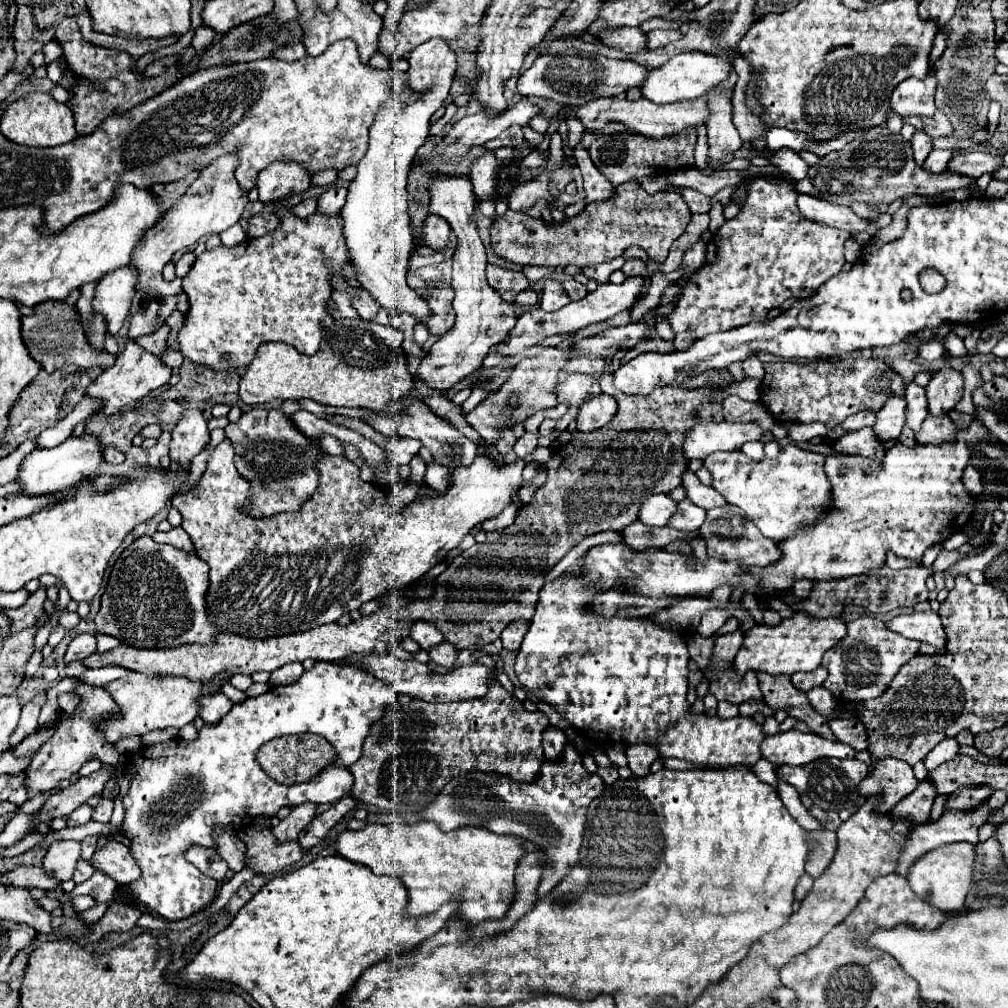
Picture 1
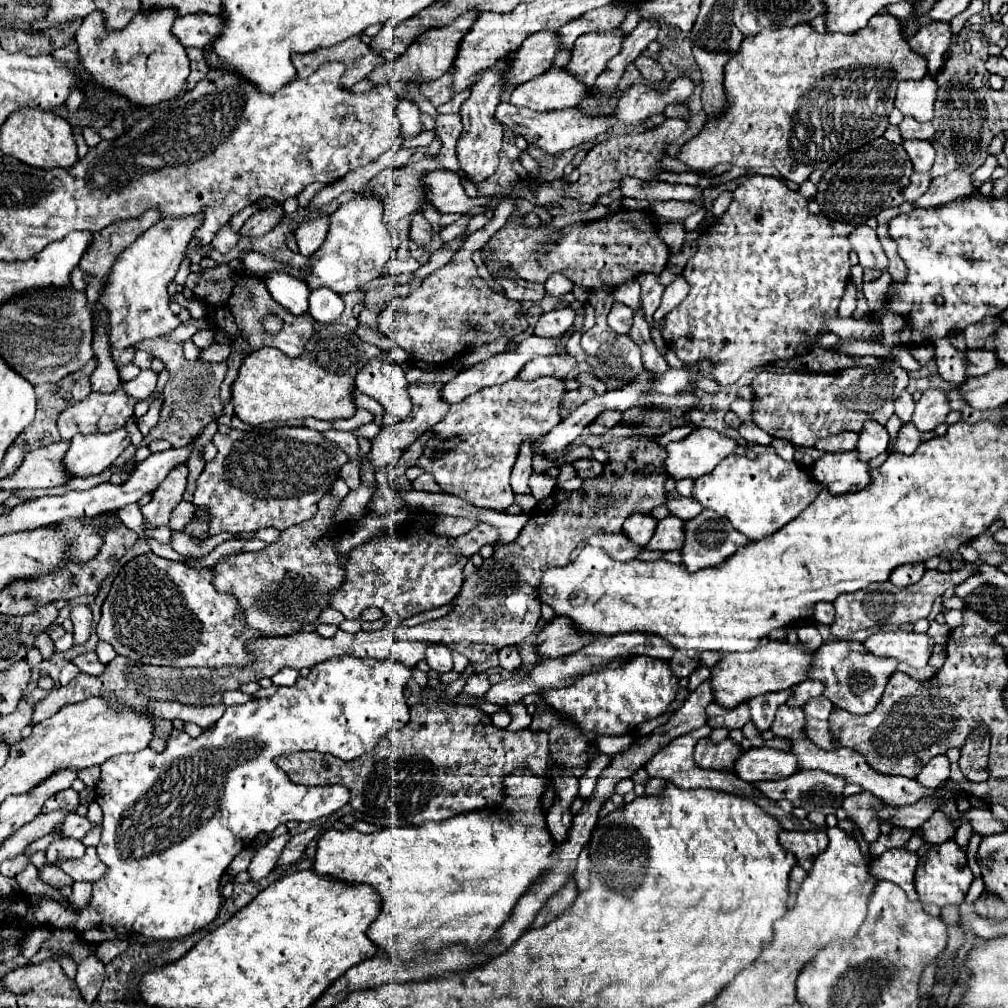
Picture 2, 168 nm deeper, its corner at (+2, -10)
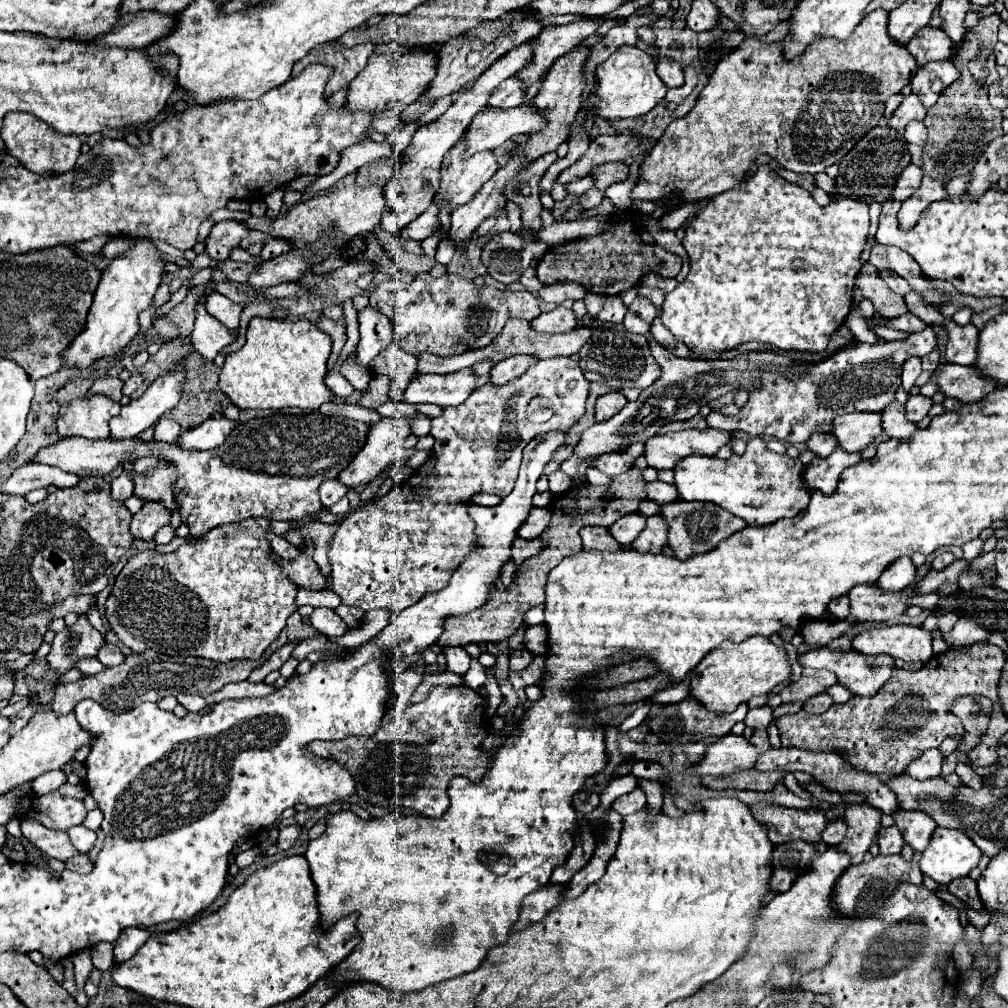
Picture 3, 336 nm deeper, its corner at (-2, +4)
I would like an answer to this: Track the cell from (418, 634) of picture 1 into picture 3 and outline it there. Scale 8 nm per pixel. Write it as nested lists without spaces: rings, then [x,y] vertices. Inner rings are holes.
[[[445,646],[443,654],[447,658],[447,670],[455,674],[465,674],[469,670],[471,656],[461,646]]]

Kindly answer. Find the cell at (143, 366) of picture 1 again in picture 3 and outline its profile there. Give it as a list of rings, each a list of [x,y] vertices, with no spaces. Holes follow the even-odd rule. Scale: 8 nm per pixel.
[[[93,394],[93,396],[83,396],[75,398],[69,404],[63,404],[59,410],[57,418],[57,432],[59,436],[83,436],[83,438],[107,438],[109,426],[107,422],[111,416],[117,416],[121,410],[121,404],[105,394]]]

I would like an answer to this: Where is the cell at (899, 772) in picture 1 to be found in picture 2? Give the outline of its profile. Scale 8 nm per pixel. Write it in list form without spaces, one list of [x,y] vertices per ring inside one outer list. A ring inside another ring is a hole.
[[[861,792],[861,794],[845,798],[843,808],[847,812],[847,818],[855,822],[855,826],[861,830],[865,842],[869,842],[869,844],[879,838],[881,820],[879,820],[879,816],[875,816],[879,806],[883,806],[881,800],[877,800],[869,792]]]

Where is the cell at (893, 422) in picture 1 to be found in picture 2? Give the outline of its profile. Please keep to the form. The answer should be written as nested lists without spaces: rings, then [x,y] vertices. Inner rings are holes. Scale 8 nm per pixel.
[[[869,420],[865,422],[863,430],[859,432],[859,440],[857,440],[857,454],[863,458],[863,462],[869,462],[871,458],[875,458],[877,454],[885,452],[889,446],[889,434],[885,430],[885,426]]]

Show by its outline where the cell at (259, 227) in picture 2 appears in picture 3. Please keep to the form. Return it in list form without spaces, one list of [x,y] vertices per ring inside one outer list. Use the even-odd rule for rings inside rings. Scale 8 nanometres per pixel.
[[[225,220],[213,226],[211,234],[207,236],[207,252],[211,258],[225,260],[229,258],[229,252],[239,246],[243,238],[249,234],[249,226],[243,224],[243,220]]]

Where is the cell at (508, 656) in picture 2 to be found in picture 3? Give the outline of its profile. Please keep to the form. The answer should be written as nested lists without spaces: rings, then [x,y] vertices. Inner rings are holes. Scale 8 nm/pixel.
[[[521,648],[521,650],[513,650],[509,654],[509,668],[511,670],[523,670],[529,662],[531,662],[533,654],[527,650],[527,648]]]

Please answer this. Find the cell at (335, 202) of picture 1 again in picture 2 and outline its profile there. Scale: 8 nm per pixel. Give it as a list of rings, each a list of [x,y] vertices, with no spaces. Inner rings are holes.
[[[315,216],[301,224],[301,228],[295,230],[295,240],[299,246],[301,256],[311,256],[325,240],[329,228],[329,216]]]

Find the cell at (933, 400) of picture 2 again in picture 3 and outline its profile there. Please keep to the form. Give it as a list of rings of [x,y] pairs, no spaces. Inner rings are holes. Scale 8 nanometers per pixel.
[[[915,394],[915,396],[909,396],[907,404],[905,404],[905,410],[907,410],[907,418],[911,422],[919,422],[927,416],[927,412],[931,410],[933,406],[933,400],[923,396],[923,394]]]

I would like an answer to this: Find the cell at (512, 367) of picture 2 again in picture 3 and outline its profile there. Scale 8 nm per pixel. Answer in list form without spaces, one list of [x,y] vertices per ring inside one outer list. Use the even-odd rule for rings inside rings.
[[[483,360],[469,368],[461,368],[451,374],[421,374],[411,380],[403,392],[407,404],[429,402],[437,406],[459,406],[469,394],[489,382],[491,368],[497,362]]]

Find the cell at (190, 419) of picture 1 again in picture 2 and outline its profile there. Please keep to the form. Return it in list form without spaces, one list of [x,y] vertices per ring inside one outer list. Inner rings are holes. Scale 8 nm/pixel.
[[[181,464],[161,482],[161,486],[153,492],[151,502],[141,508],[141,514],[147,524],[151,524],[151,526],[167,526],[169,524],[173,508],[183,498],[187,474],[189,474],[187,466]]]

